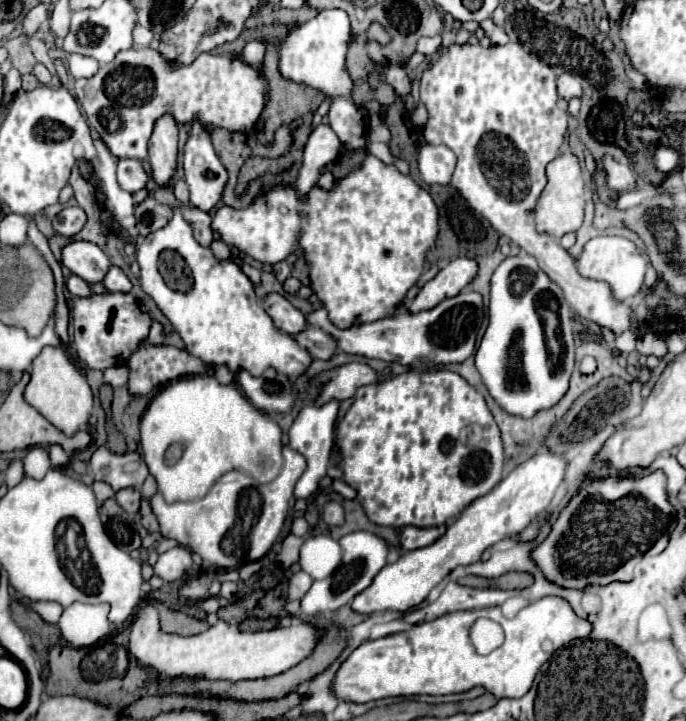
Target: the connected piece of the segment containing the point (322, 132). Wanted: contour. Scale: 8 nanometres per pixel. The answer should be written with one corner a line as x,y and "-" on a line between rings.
319,124
311,130
303,152
303,166
297,178
297,190
301,196
315,186
319,180
319,170
337,158
339,148
341,142
329,124

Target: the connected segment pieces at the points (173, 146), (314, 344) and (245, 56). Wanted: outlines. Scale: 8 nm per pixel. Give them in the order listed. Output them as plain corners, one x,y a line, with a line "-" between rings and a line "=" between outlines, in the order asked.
171,114
157,120
149,140
149,164
153,180
159,186
167,186
177,168
177,122
=
309,326
305,332
299,332
295,340
303,348
307,348
317,360
329,360
337,352
337,342
333,340
333,336
329,336
317,326
=
253,40
249,42
243,50
241,50
241,60
253,68
261,68
263,66
263,58
265,58
265,50
267,50
267,44
265,42
259,42
259,40

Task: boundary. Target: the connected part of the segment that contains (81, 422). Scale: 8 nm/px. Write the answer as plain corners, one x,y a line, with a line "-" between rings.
55,346
43,348
41,354
33,360
31,382
25,388
25,400
67,436
73,436
79,428
83,428
93,412
93,392
85,376
73,366
67,352

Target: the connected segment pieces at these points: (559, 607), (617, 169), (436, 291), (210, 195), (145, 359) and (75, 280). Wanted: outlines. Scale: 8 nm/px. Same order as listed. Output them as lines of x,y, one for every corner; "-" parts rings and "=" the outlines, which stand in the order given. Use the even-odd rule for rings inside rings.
545,596
529,606
525,606
515,618
505,618
501,614
501,608
483,608
483,610
463,610
463,612
451,612
445,616
439,616
431,622
415,624
411,630
397,632
379,640
363,642
339,668
335,676
333,690
341,700
347,702
371,702
379,698
391,698
391,696
415,696
415,694
459,694
467,692
475,686
483,686
487,692
491,692
495,698
521,698
529,692
535,674
539,668
551,658
551,654
569,644
575,638
587,638
591,632
591,624
583,618
579,618
567,600
559,596
-
477,618
489,618
501,624
505,632
505,642
495,648
491,654
481,656
475,652
475,646
471,644
471,626
=
605,156
605,170
607,170
607,184
611,190
615,192
629,192
637,188
637,180
635,180
635,172
631,166
627,164
619,164
615,162
611,156
=
455,258
445,266
433,280
429,280
413,304
409,306
409,312
421,312
435,308
441,300
457,296
477,274
477,264
471,258
=
193,120
189,140
183,148
183,170
185,170
185,182
191,192
191,196
189,196
191,204
197,204
197,208
201,208
203,212
211,212
217,206
217,202
221,200
221,194
223,194
223,188
227,182
227,170
223,168
221,160
217,158
217,154
213,150
211,132
199,120
=
141,342
137,352
133,352
133,356
129,358
127,362
127,368
129,368
129,392
133,396
149,396
155,388
175,380
175,378
181,378
181,376
187,376
187,374
205,374
207,372
207,366
197,360
195,356
187,354
185,350
179,350
175,346
167,346
167,344
159,344
159,346
153,346
149,342
=
71,274
69,282
67,282
67,288
69,288
69,292
71,292
73,296
77,296
77,298
91,296
91,288
89,288
89,284
83,282
83,280
81,280
79,276
75,276
75,274

